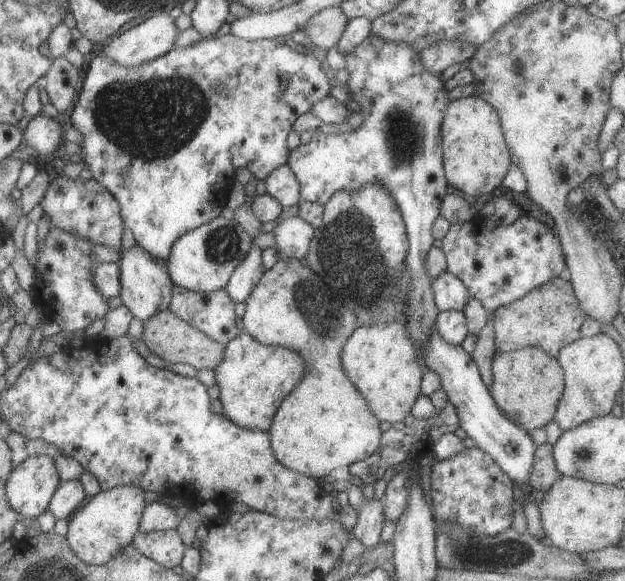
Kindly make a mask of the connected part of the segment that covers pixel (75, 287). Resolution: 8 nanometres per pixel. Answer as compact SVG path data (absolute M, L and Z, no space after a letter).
M50 227L33 266L33 296L48 322L56 321L63 332L85 330L90 323L103 318L108 311L105 300L93 284L90 241L70 232Z

